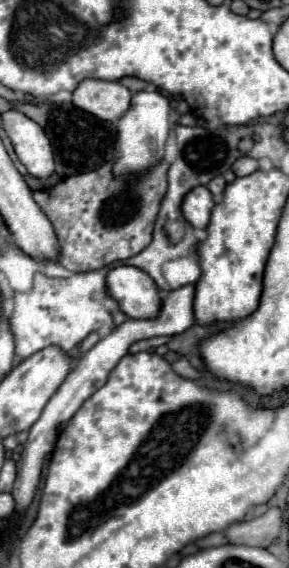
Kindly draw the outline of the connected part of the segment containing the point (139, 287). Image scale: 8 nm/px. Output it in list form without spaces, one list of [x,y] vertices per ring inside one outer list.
[[[117,266],[107,276],[111,298],[129,318],[151,320],[161,312],[161,296],[155,280],[139,268]]]

